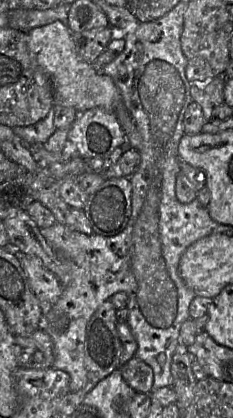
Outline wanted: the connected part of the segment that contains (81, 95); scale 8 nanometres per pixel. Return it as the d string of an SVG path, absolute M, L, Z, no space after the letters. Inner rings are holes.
M54 21L30 30L27 35L29 50L51 80L54 105L73 107L78 113L101 107L116 114L117 106L123 102L120 90L110 76L97 72L93 65L78 56L73 34L64 23Z

